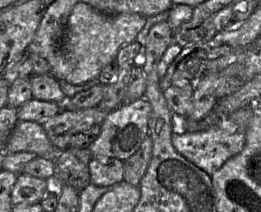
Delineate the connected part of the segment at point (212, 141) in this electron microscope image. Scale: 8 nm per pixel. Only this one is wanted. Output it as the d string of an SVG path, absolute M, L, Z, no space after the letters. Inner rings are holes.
M217 123L196 132L187 131L182 124L179 124L174 126L171 142L178 153L211 176L228 159L242 151L245 135L242 130L235 130Z

